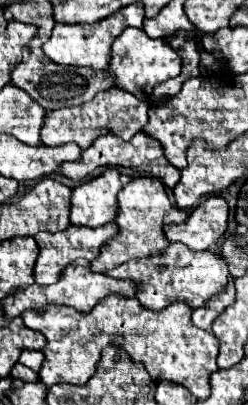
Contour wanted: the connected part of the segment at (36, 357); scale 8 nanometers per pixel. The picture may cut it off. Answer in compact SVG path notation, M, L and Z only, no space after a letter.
M23 350L21 358L19 358L19 362L21 362L23 366L31 368L33 372L37 372L37 370L41 368L41 362L43 362L43 360L45 360L43 352L35 352L35 350Z

